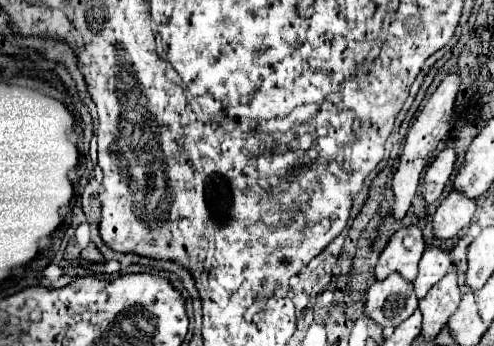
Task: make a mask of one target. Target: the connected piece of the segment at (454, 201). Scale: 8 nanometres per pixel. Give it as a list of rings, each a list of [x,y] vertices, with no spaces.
[[[451,192],[437,212],[433,214],[433,234],[439,240],[455,238],[465,226],[471,224],[475,216],[475,200],[461,198],[461,194]]]

